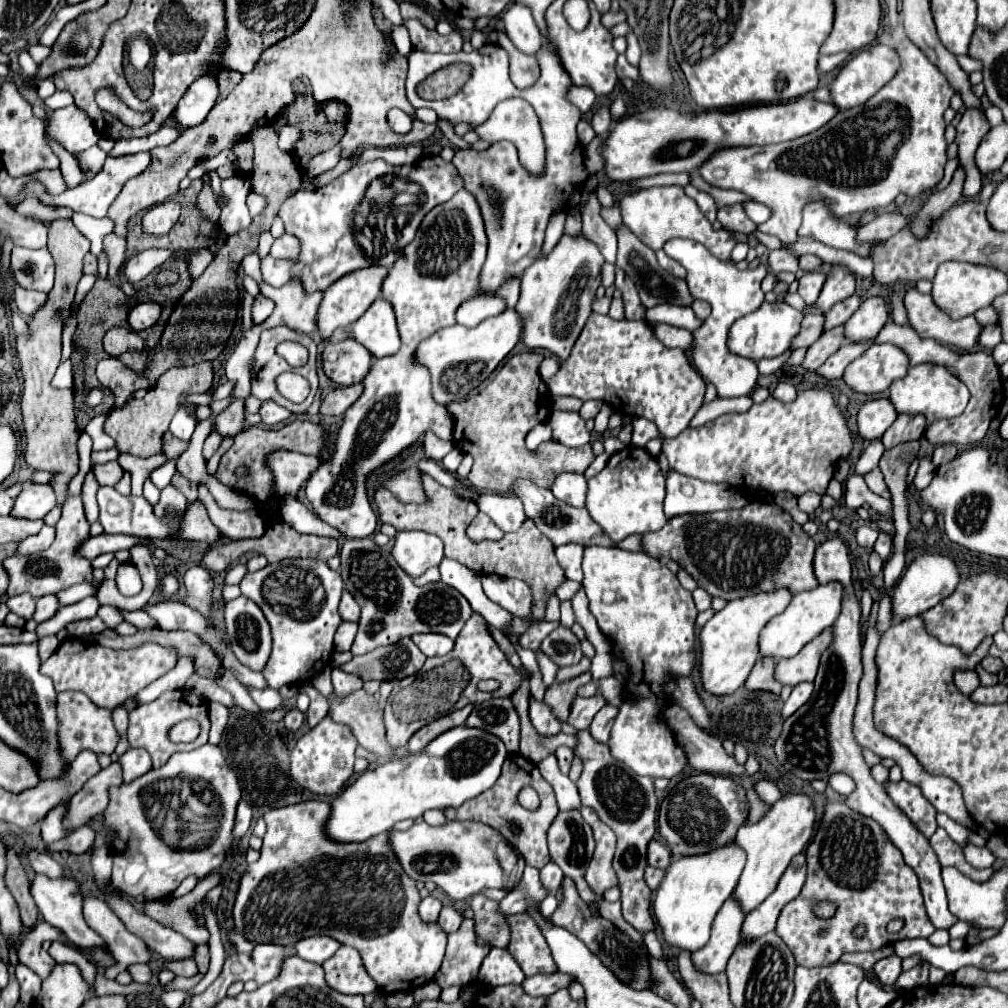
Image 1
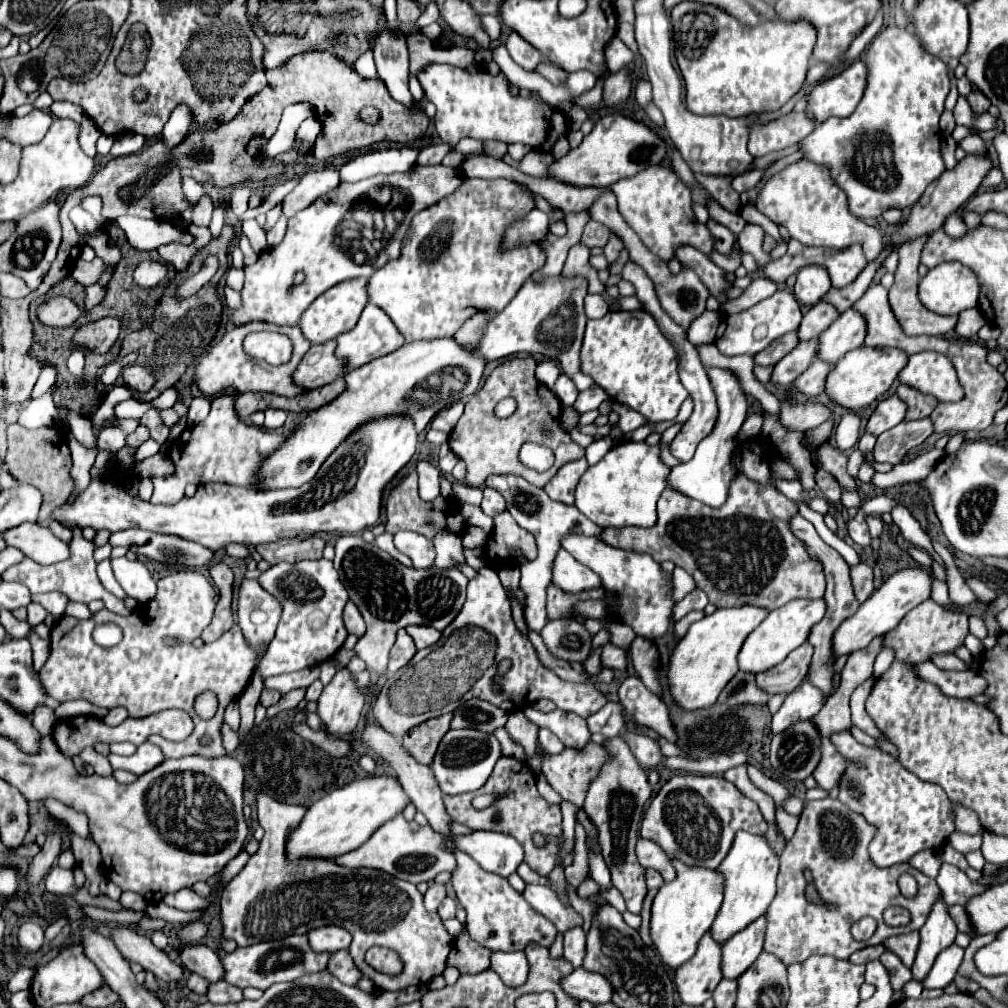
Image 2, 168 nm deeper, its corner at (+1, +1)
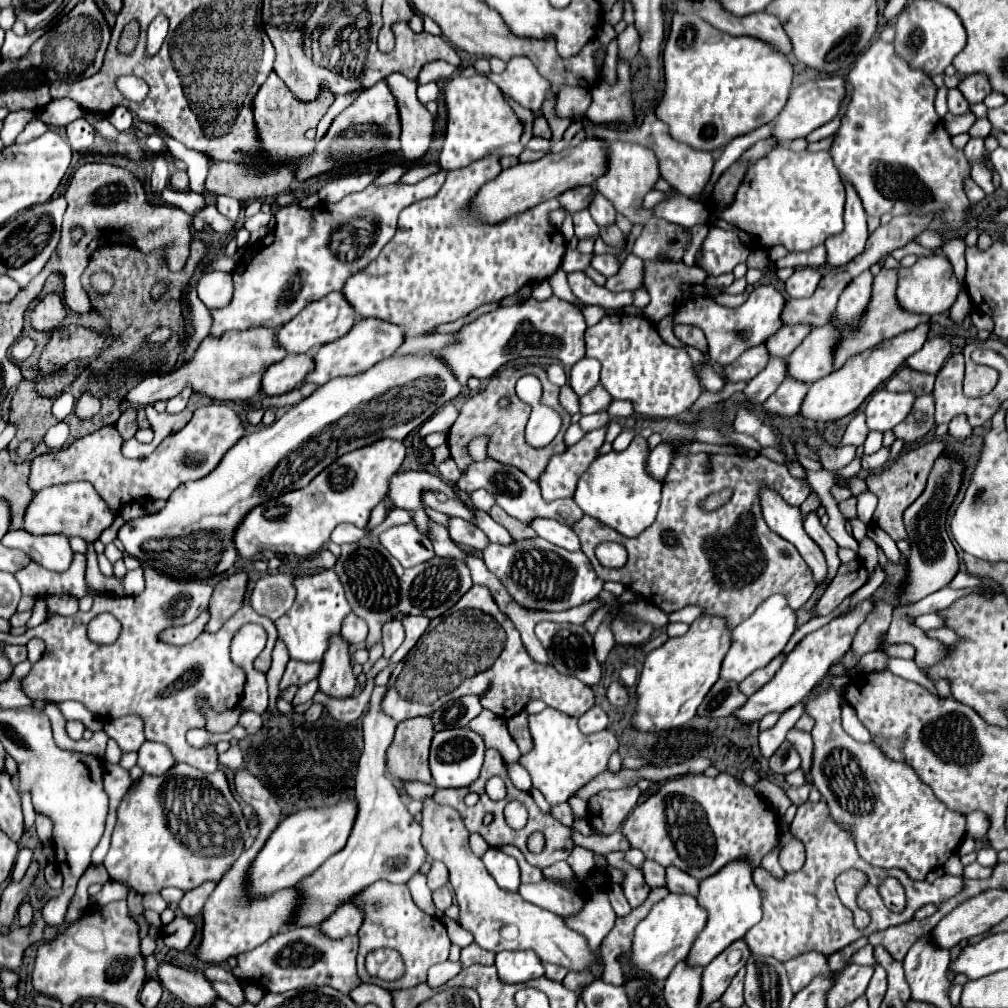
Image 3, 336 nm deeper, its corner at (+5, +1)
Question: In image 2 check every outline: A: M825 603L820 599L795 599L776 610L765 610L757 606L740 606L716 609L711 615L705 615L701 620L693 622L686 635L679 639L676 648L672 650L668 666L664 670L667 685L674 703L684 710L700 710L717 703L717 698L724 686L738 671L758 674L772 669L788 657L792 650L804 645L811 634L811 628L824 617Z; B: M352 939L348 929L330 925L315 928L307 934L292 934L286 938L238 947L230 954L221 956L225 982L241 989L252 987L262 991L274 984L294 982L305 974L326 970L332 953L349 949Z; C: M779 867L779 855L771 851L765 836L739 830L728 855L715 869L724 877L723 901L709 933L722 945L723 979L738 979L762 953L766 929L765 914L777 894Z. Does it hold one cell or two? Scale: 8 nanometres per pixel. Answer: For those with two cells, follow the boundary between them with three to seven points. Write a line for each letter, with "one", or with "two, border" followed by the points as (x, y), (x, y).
A: two, border (769, 611), (763, 617), (763, 620), (743, 640), (736, 657), (739, 670)
B: two, border (308, 933), (308, 944), (315, 951), (331, 953)
C: two, border (764, 916), (762, 915), (751, 921), (723, 945)

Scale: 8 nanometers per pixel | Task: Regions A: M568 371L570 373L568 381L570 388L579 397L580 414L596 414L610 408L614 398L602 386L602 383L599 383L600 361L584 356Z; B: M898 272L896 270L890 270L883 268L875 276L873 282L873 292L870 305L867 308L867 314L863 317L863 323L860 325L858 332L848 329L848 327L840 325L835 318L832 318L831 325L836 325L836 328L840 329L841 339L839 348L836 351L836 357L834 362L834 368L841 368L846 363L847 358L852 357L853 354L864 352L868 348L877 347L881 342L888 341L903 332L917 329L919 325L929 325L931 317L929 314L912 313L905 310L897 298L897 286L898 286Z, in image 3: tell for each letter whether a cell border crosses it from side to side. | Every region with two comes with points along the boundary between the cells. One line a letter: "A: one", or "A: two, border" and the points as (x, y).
A: two, border (599, 383), (589, 392), (579, 398)
B: one

